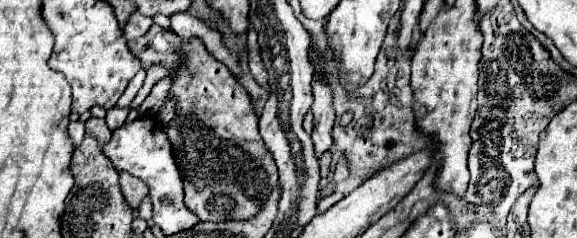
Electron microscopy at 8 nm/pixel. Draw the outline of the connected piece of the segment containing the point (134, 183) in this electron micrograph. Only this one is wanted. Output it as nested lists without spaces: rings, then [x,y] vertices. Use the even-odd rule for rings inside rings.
[[[120,174],[120,186],[122,186],[122,194],[124,194],[126,202],[130,204],[130,208],[138,210],[140,202],[148,196],[146,184],[138,182],[138,178],[134,178],[130,174]]]

